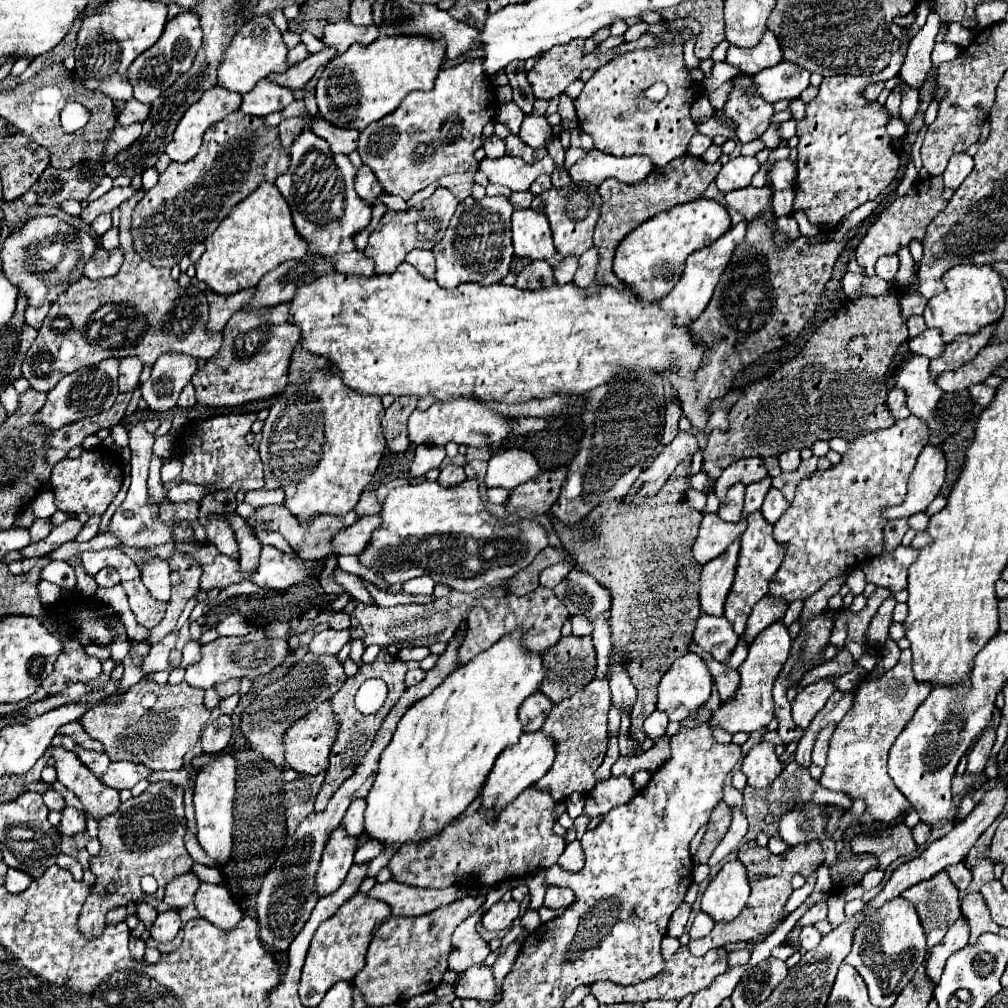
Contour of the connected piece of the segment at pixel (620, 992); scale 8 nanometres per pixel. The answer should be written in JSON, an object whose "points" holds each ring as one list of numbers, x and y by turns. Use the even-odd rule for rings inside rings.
{"points":[[679,949,667,963,665,969,661,973,657,973,657,977,651,977,649,981,637,983,637,985,617,985,617,983,607,983,607,981,599,981,593,985,593,995,597,997,599,1003,643,1003,649,999,683,999,689,993,697,993,705,987,709,987,719,975,723,975,729,969,727,965,727,951,721,949,711,949,707,955,703,957,693,957,689,953,689,949]]}

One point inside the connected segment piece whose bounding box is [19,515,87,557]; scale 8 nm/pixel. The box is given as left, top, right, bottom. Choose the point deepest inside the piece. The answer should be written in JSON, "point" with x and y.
{"point":[66,531]}

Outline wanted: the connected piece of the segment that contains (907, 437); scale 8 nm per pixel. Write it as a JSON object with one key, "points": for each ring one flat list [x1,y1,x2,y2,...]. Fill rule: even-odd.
{"points":[[915,415,897,421,895,425,865,433,863,437,857,437,849,441,847,451,843,453,841,463,831,465,827,471,817,469,803,481,799,481,795,499,789,505,789,509,781,515,781,519,773,525,773,537,777,539,789,539,785,559,781,567,777,569,775,577,769,583,769,595,775,599,783,599,787,605,795,599,809,599,813,593,817,593,827,581,833,577,839,577,847,569,855,567,859,557,861,563,869,557,877,557,883,549,883,527,885,519,881,519,881,511,889,505,899,505,905,499,905,485,907,479,915,467,915,459,921,453,921,449,927,445,929,427]]}

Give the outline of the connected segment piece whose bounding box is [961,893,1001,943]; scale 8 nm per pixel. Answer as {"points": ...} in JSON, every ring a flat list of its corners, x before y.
{"points":[[969,893,965,895,965,899,961,901,961,913,969,925,969,943,977,941,979,935,983,933,999,933,999,925,993,923,993,919,989,917,989,909,981,897,981,893]]}

